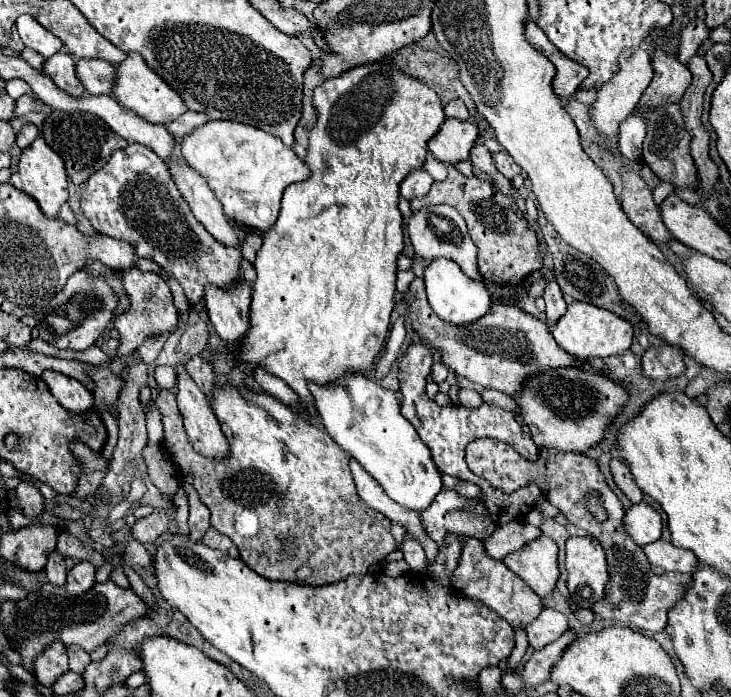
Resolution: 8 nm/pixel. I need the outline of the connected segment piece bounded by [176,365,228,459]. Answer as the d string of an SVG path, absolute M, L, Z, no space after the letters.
M176 365L178 373L178 409L184 417L184 429L192 443L192 447L206 457L224 457L228 455L228 441L224 439L220 431L220 423L216 415L210 409L208 397L198 389L198 385L192 381L190 373L184 365Z

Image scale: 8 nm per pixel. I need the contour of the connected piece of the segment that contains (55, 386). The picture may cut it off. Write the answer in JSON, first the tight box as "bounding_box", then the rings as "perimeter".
{"bounding_box":[42,371,92,413],"perimeter":[[[44,371],[42,381],[66,411],[84,413],[92,407],[92,393],[72,377],[60,375],[56,371]]]}

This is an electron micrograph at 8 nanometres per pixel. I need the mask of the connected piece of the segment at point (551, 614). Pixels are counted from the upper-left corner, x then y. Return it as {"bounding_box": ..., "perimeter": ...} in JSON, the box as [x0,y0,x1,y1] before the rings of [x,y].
{"bounding_box":[524,607,568,649],"perimeter":[[[544,607],[534,621],[524,625],[524,631],[528,635],[528,643],[532,649],[546,647],[548,643],[556,641],[566,629],[568,629],[566,617],[560,611],[548,609],[548,607]]]}

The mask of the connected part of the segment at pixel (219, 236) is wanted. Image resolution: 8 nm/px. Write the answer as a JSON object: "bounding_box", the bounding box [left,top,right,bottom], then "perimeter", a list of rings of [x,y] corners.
{"bounding_box":[168,161,242,249],"perimeter":[[[170,161],[168,167],[172,171],[176,185],[180,187],[180,193],[192,207],[196,219],[206,227],[206,231],[210,231],[216,237],[216,241],[220,241],[222,245],[240,249],[242,241],[234,231],[232,223],[228,221],[228,217],[224,215],[220,201],[214,199],[208,183],[200,175],[196,175],[196,171],[188,169],[184,163],[178,165]]]}

